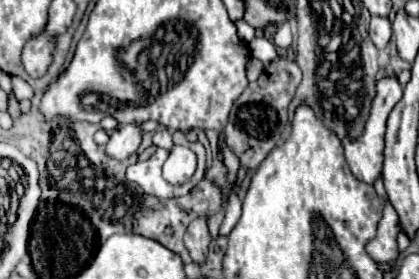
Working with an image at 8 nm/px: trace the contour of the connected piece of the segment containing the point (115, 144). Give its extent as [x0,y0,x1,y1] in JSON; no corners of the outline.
[106,123,142,159]

